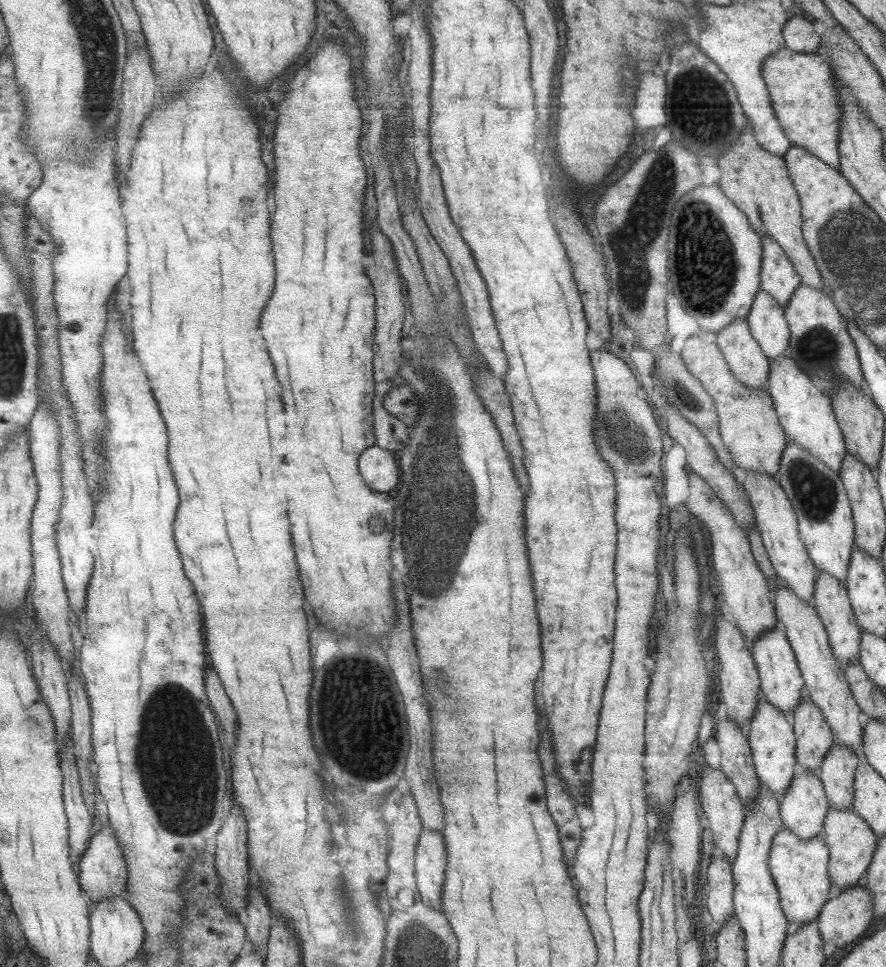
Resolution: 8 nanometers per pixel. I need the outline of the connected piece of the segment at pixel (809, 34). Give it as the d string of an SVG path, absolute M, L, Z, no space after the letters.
M793 15L782 26L783 44L789 50L798 53L815 53L822 38L815 33L813 23L802 15Z

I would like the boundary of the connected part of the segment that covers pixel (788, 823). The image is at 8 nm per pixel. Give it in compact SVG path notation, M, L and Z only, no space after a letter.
M798 769L779 799L780 819L785 828L801 840L821 834L830 804L817 773Z

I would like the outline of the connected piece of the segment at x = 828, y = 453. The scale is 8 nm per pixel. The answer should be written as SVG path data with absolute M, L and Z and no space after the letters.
M785 353L769 363L765 389L773 401L779 426L786 438L795 441L824 465L838 472L847 450L830 399L826 394L823 394L819 387L813 384L809 375L805 374L805 371L802 371Z

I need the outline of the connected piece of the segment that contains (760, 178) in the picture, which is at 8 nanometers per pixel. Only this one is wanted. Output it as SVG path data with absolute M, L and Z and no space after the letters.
M748 119L737 142L731 148L721 151L721 156L717 158L717 167L721 175L718 182L719 188L744 218L747 218L747 222L760 238L763 235L769 235L770 239L777 242L791 261L803 286L821 290L822 276L802 237L800 226L803 220L800 214L800 200L789 181L784 159L775 157L775 154L769 154L769 151L763 150L758 145Z

